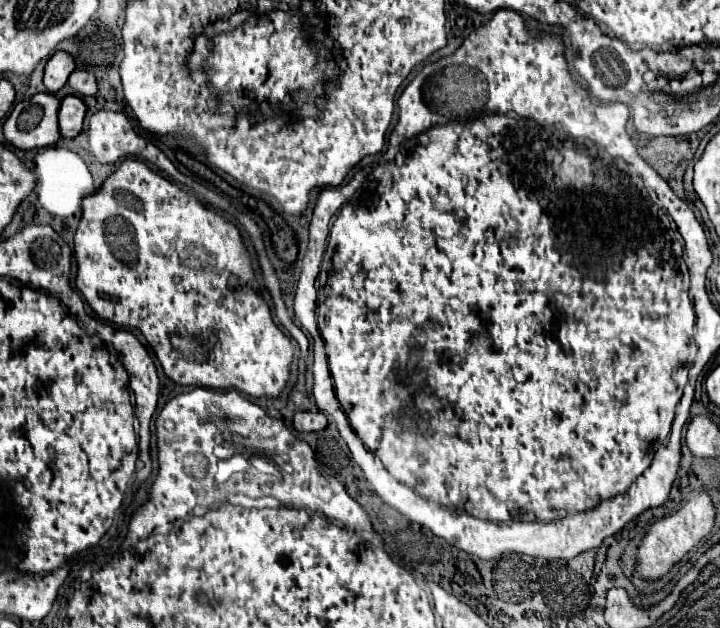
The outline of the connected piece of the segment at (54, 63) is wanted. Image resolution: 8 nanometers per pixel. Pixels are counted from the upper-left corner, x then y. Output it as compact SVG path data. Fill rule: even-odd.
M55 52L47 66L45 66L45 86L49 92L57 92L59 88L65 86L69 74L75 70L75 60L69 52Z

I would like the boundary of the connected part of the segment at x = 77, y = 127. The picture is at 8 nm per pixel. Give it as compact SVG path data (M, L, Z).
M65 96L59 110L59 128L63 138L75 138L83 128L83 118L87 114L87 106L77 96Z

